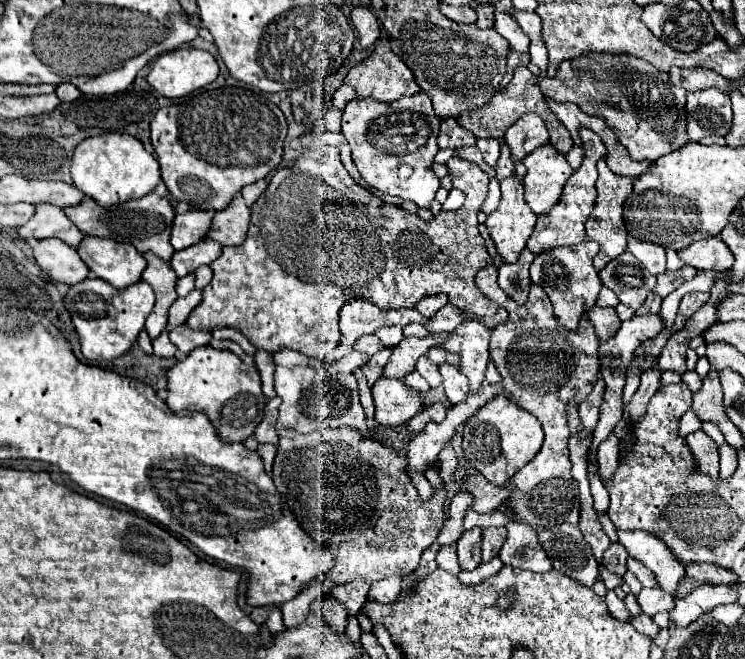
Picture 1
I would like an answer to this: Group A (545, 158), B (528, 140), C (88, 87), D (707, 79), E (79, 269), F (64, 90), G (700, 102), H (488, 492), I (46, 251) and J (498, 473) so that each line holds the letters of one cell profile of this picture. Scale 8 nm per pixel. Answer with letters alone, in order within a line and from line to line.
A
B
C
D
E I
F
G
H
J

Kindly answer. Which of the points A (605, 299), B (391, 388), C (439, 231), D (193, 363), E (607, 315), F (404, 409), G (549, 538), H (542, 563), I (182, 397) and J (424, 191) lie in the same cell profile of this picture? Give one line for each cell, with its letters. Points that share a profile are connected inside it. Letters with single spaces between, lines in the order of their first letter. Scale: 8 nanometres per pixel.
A
B F
C
D I
E
G
H
J

